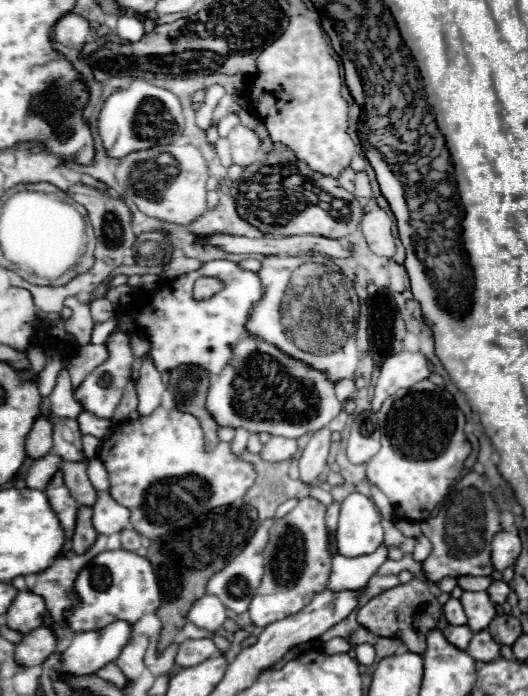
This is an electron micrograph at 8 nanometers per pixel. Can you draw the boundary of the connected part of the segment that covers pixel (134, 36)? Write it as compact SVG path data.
M120 16L118 18L118 28L116 28L116 34L124 40L130 40L130 42L136 42L144 36L144 28L142 28L142 22L134 16Z

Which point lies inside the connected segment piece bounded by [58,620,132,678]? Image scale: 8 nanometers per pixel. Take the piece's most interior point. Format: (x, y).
(89, 651)

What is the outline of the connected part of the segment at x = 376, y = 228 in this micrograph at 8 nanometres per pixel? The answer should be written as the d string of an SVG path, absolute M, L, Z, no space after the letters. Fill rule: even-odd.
M376 208L372 212L368 212L364 218L362 218L362 232L364 232L364 238L366 238L366 244L368 248L378 254L378 256L394 256L396 252L396 244L394 244L394 236L392 236L392 220L390 216Z

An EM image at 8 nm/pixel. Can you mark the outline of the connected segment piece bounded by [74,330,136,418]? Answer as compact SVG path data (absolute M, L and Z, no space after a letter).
M116 330L108 336L106 340L106 350L108 350L108 360L102 362L98 368L94 368L86 380L74 390L74 400L82 404L84 410L92 412L98 418L112 418L114 408L118 406L124 386L130 380L130 370L134 364L134 354L132 354L132 334L124 332L124 330Z

